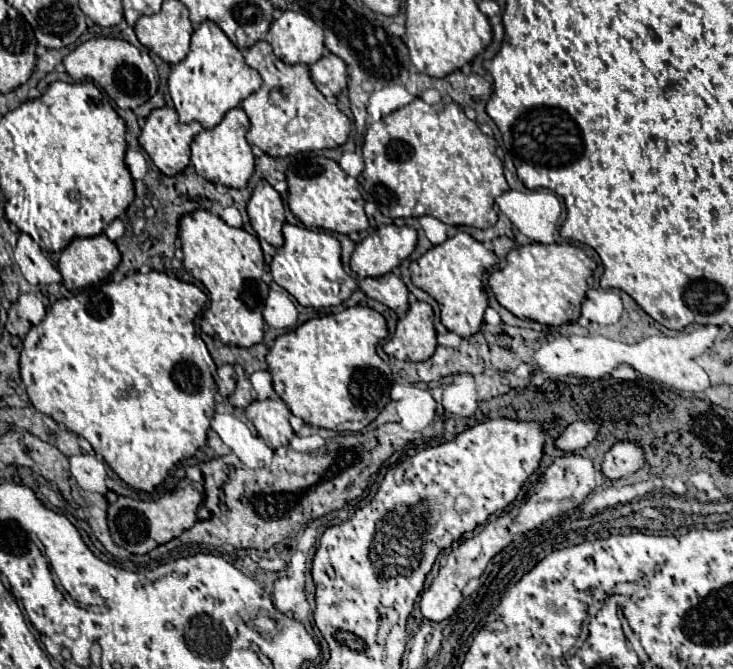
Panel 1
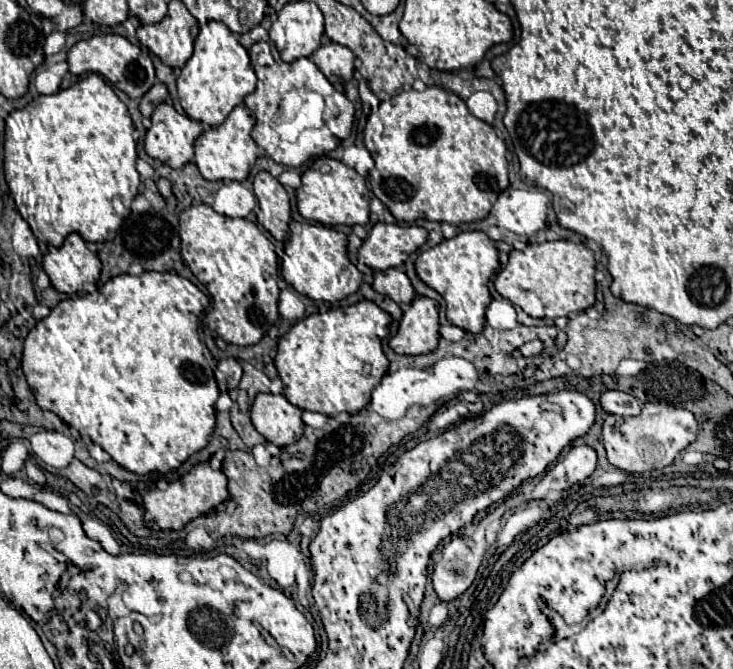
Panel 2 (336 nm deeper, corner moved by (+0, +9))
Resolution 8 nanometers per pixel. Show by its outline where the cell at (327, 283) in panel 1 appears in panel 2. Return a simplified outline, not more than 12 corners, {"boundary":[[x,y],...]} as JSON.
{"boundary":[[290,221],[282,277],[304,297],[334,303],[362,273],[346,235]]}

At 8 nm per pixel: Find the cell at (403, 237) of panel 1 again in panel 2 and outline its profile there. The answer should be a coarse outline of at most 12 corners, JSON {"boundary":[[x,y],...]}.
{"boundary":[[376,223],[358,261],[376,271],[400,267],[422,247],[426,229]]}

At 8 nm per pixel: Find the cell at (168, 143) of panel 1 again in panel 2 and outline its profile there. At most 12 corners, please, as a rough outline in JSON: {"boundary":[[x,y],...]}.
{"boundary":[[160,103],[146,153],[172,169],[194,159],[202,123]]}

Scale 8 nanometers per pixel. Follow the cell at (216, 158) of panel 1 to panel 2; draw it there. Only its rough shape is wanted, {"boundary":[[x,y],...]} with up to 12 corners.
{"boundary":[[238,105],[194,143],[204,179],[244,181],[258,159]]}

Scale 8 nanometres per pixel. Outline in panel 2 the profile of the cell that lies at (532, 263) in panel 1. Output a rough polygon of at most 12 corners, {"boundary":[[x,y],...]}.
{"boundary":[[564,239],[512,251],[494,287],[538,319],[596,301],[594,251]]}

